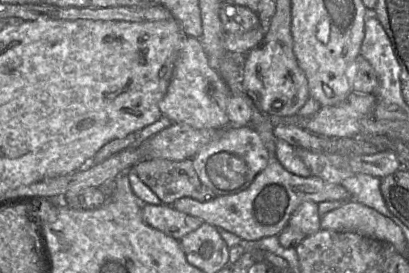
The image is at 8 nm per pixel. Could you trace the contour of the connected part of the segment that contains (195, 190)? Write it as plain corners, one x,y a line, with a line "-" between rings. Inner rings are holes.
143,159
133,168
140,180
159,197
162,204
172,205
182,197
190,197
200,202
216,197
216,194
200,181
192,159

